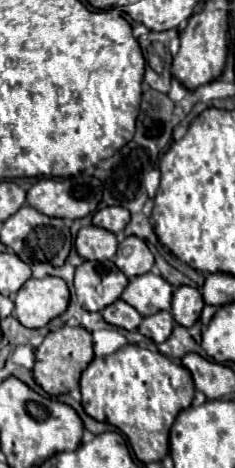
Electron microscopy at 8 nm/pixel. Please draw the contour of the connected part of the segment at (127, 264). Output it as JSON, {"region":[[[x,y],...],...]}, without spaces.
{"region":[[[129,236],[119,244],[115,264],[127,278],[135,278],[135,276],[151,272],[153,254],[141,238]]]}

